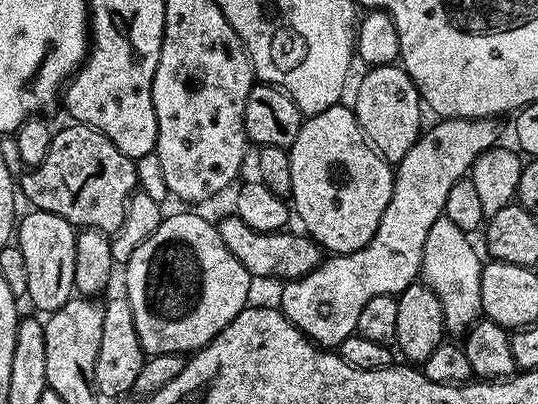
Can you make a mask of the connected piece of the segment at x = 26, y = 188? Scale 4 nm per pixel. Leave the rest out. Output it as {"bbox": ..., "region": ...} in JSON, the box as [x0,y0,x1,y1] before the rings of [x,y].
{"bbox":[20,123,139,235],"region":[[[70,123],[67,129],[53,134],[48,147],[48,155],[40,164],[27,168],[20,177],[20,193],[31,201],[31,206],[40,211],[48,211],[52,215],[60,215],[78,229],[98,229],[107,235],[114,234],[124,223],[124,211],[130,197],[139,188],[138,169],[135,158],[121,153],[100,131],[91,129],[81,123]]]}

